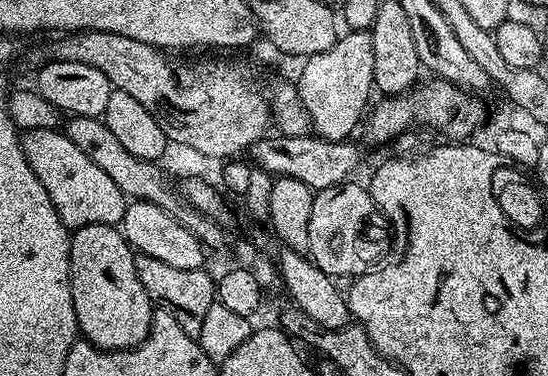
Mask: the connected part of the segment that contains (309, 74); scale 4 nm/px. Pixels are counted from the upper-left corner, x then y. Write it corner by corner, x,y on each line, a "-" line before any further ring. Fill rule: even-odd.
347,31
344,34
340,41
332,40
325,51
306,58
297,80
299,98
311,120
314,136
326,141
350,138
358,125
360,128
375,89
370,32

